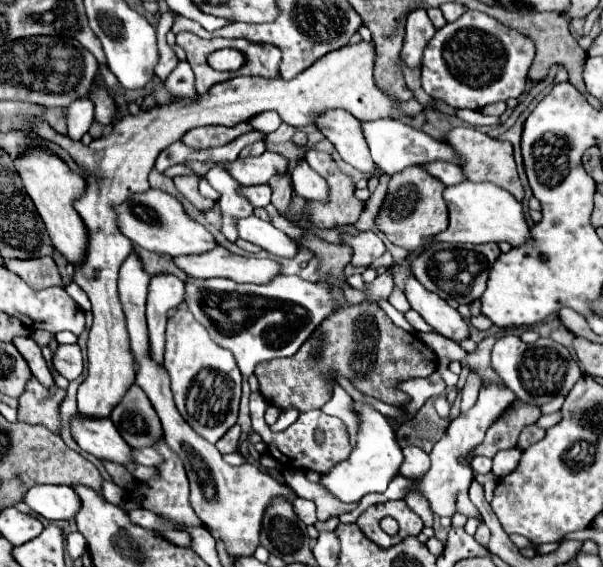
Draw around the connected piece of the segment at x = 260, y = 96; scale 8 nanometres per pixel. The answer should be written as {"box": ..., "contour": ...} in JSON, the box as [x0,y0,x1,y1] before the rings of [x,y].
{"box":[27,41,423,419],"contour":[[[359,41],[357,45],[345,45],[343,49],[335,49],[315,61],[309,69],[299,73],[297,77],[283,81],[263,79],[263,77],[235,77],[223,81],[209,89],[209,93],[199,95],[195,101],[181,99],[169,105],[159,105],[151,111],[141,111],[137,117],[127,115],[113,125],[113,133],[101,139],[93,139],[89,145],[83,141],[71,141],[71,137],[57,133],[49,127],[47,121],[39,117],[27,117],[33,131],[59,147],[63,147],[79,165],[85,165],[95,179],[87,181],[87,191],[79,201],[75,201],[75,209],[89,231],[89,247],[83,267],[75,273],[75,283],[87,293],[93,305],[93,325],[89,331],[89,367],[87,377],[79,385],[77,391],[77,409],[83,417],[103,419],[111,415],[111,409],[123,399],[127,389],[135,381],[133,371],[133,355],[129,349],[129,335],[125,329],[125,315],[119,303],[117,291],[117,275],[121,263],[131,253],[131,241],[119,233],[119,225],[115,225],[115,205],[121,205],[131,193],[143,193],[149,189],[147,175],[155,165],[157,155],[171,143],[179,141],[187,131],[203,125],[237,125],[247,121],[249,117],[263,111],[277,111],[281,119],[289,125],[301,127],[315,123],[319,113],[327,109],[345,109],[355,115],[359,121],[375,121],[375,119],[395,119],[395,113],[403,113],[415,117],[423,111],[423,105],[417,101],[393,103],[387,95],[383,95],[373,83],[373,43]]]}

